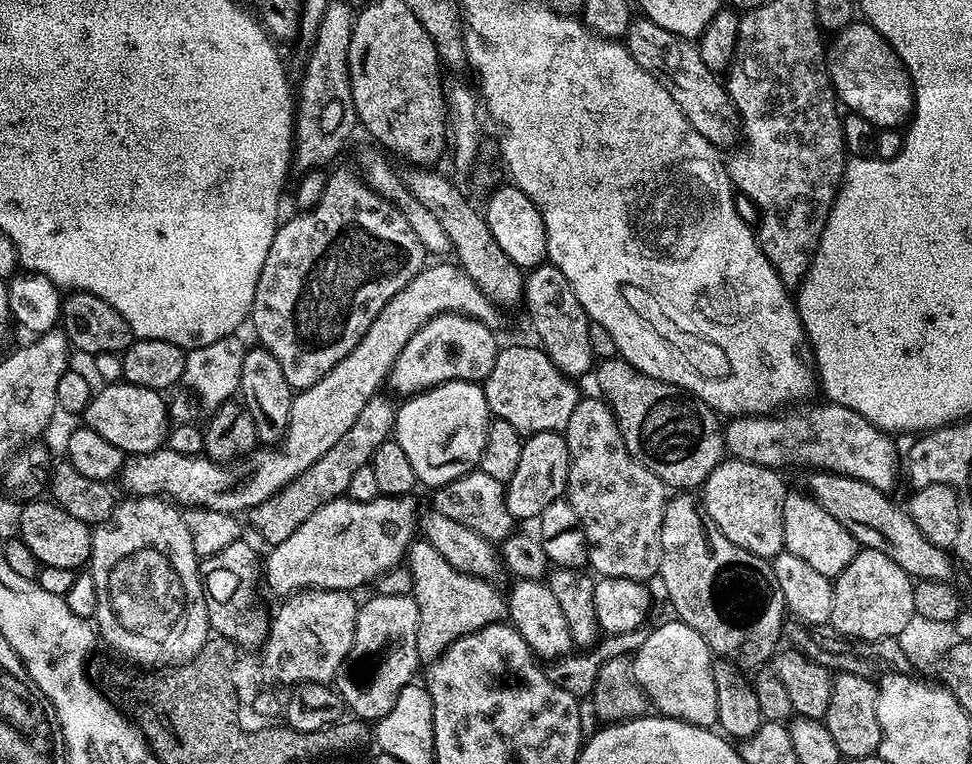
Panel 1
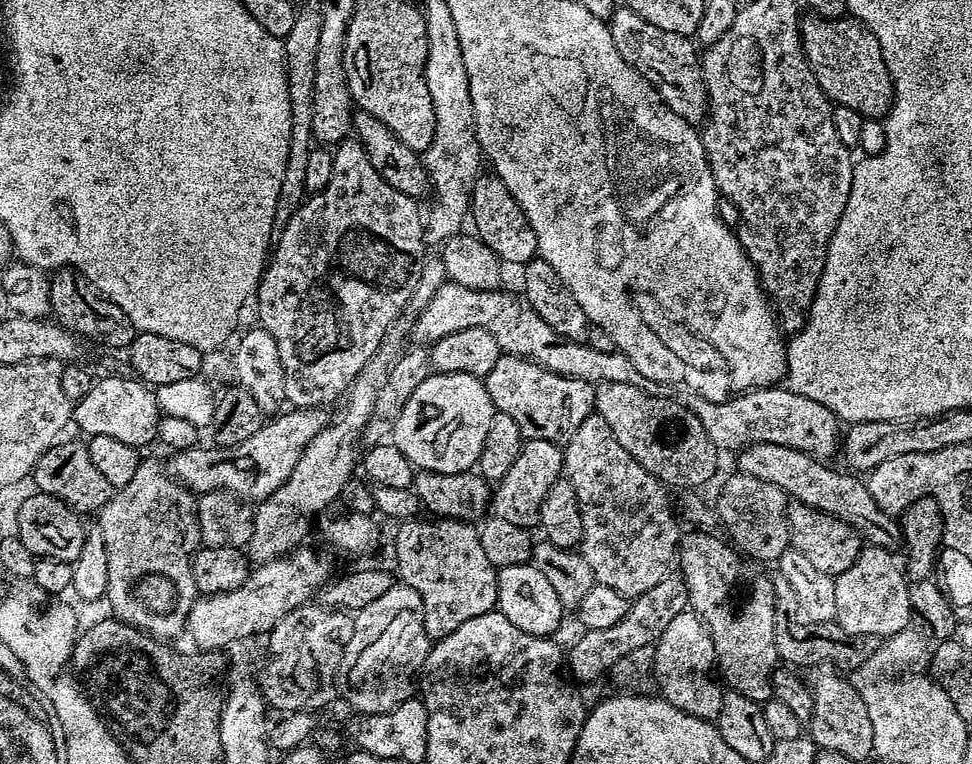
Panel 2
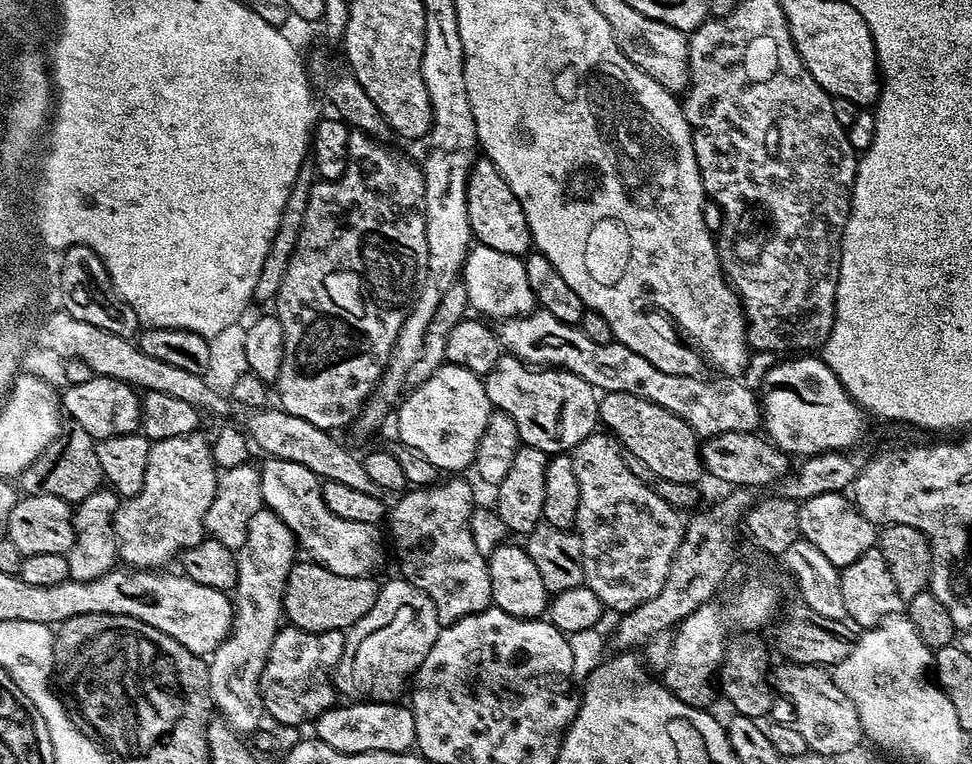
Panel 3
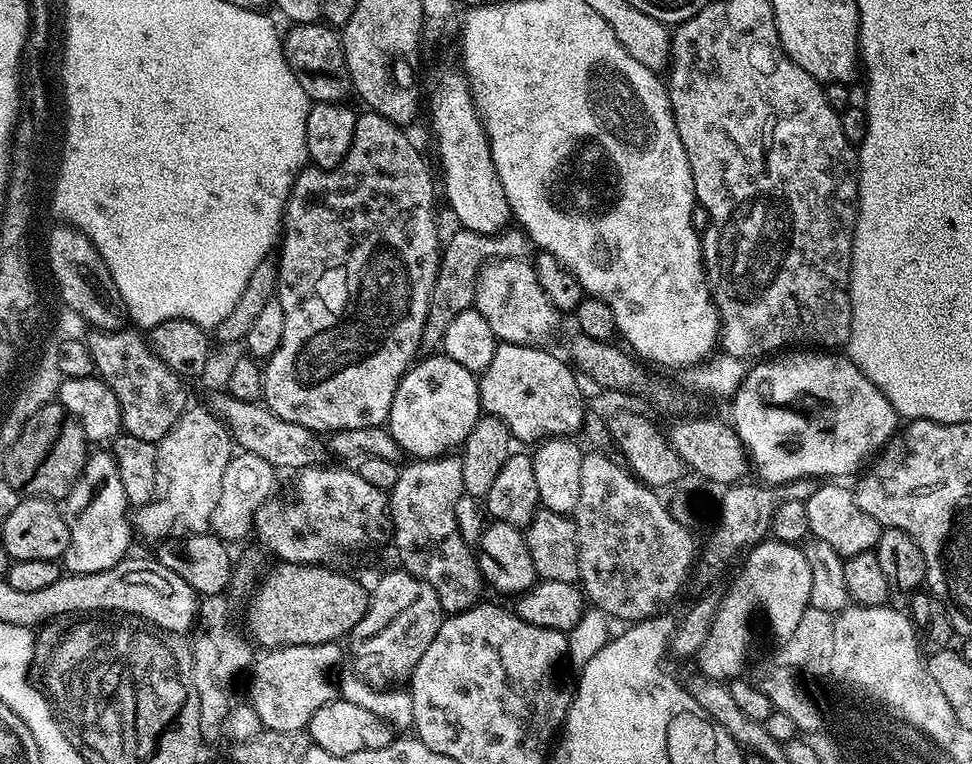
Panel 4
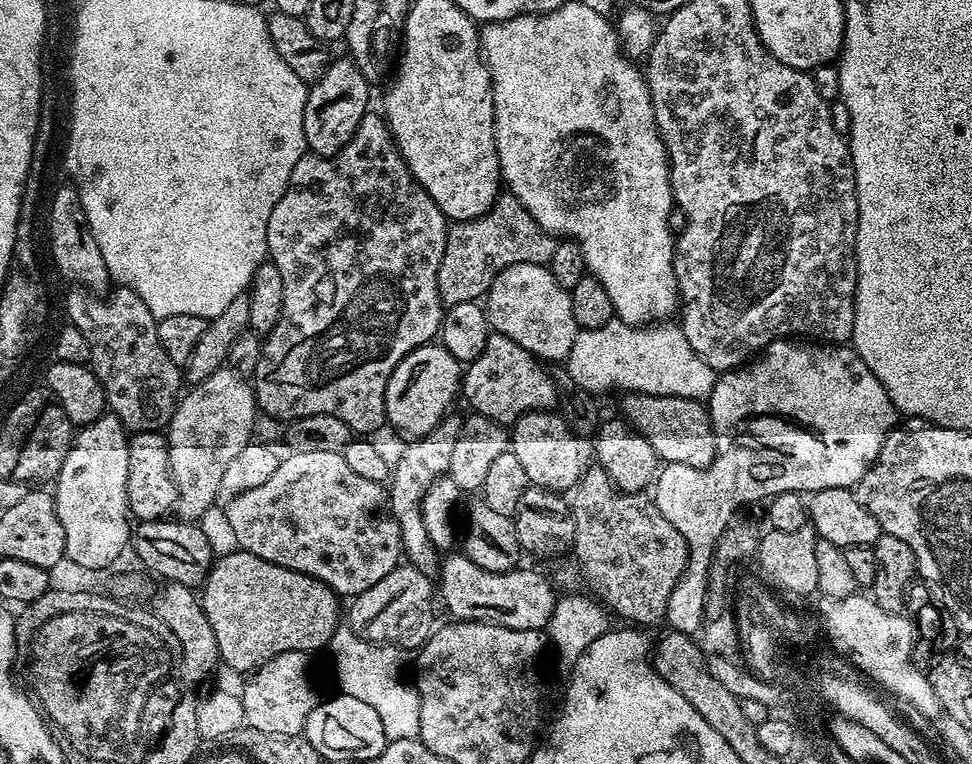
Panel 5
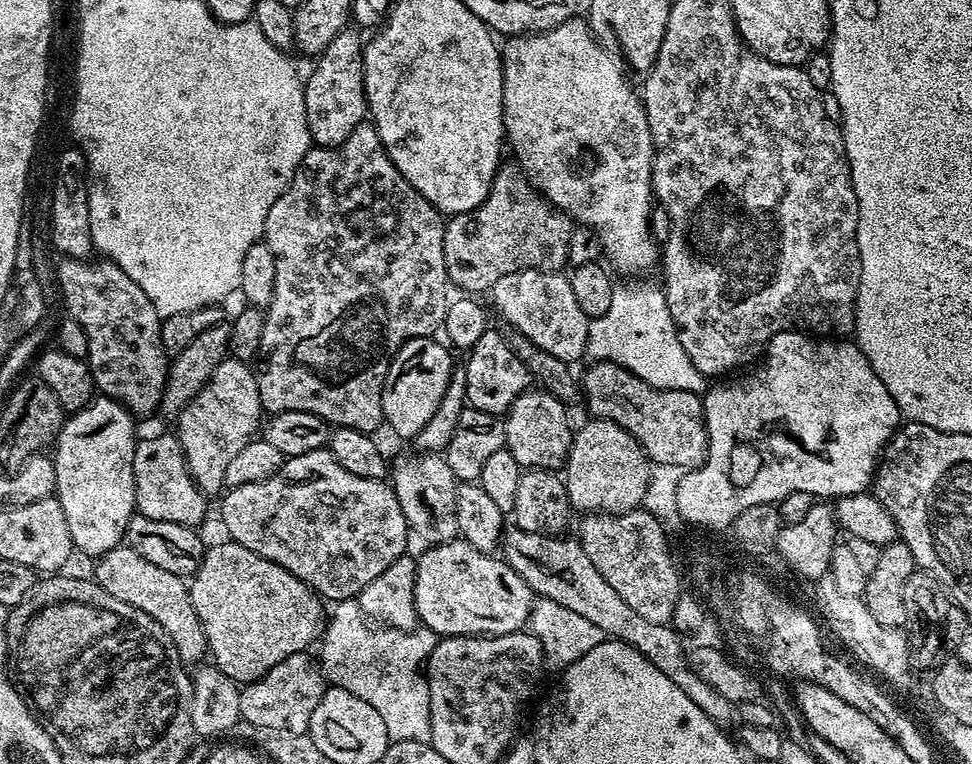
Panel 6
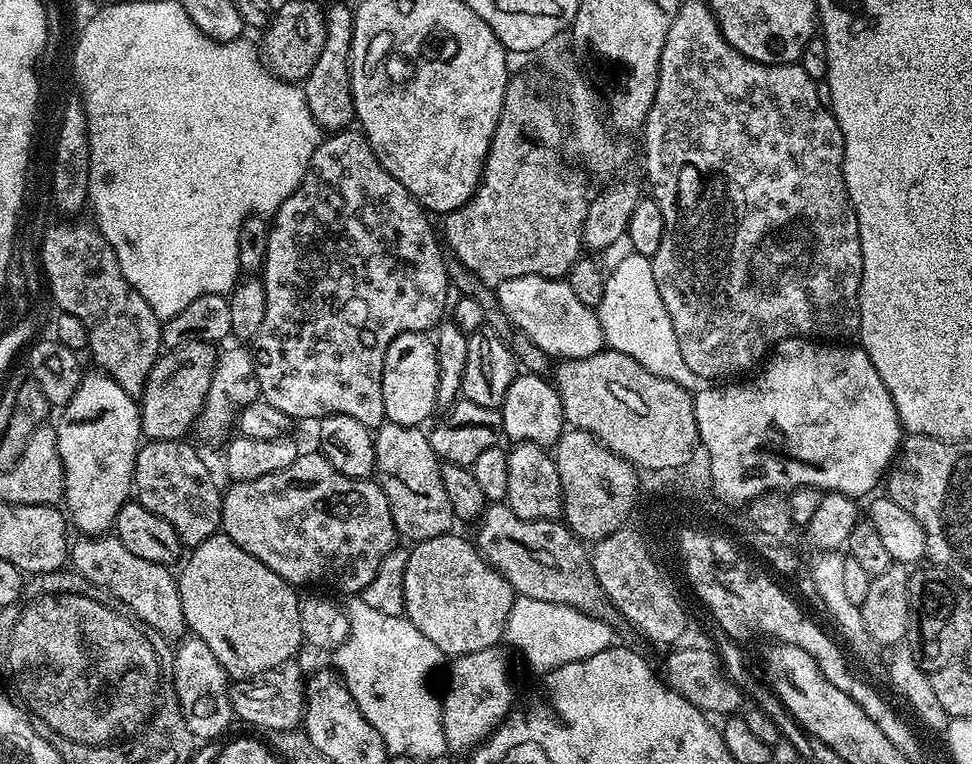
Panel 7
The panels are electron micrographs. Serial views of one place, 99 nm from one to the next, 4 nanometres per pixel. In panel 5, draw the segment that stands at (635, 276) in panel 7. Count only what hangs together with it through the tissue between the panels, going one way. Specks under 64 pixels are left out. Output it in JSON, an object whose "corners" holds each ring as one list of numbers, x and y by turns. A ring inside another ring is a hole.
{"corners":[[613,318,598,330,579,329,564,360,564,367,578,386,601,394,612,388,640,395,680,396,692,400,709,399,718,376,687,342,683,329,670,322,642,327]]}

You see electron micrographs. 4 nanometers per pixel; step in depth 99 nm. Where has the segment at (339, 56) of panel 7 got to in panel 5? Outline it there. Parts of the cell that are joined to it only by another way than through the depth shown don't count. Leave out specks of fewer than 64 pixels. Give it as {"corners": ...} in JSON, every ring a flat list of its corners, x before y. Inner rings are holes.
{"corners":[[333,59,329,63,328,69,317,80,311,81,308,89,306,110,302,114,302,130,307,151,314,156,337,156,348,145,350,138,354,138,354,134,358,130,358,122,362,122,365,112,370,108,370,104,368,104,370,81,358,70,358,66,353,60,343,59]]}

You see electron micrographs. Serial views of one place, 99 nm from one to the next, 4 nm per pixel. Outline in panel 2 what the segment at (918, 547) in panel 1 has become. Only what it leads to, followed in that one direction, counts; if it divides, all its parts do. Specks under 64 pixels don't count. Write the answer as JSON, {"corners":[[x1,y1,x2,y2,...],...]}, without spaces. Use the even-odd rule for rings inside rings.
{"corners":[[750,444,739,449,736,464,745,476,753,476,762,482,770,482,784,492,785,497,799,502,807,508,817,508,827,516,846,522,856,531,861,541,873,548,899,549,902,544,902,533,897,517,886,509,880,508,871,496,867,483,859,475,847,471,835,472,827,468,823,459,799,452,790,446,774,446,773,444]]}

